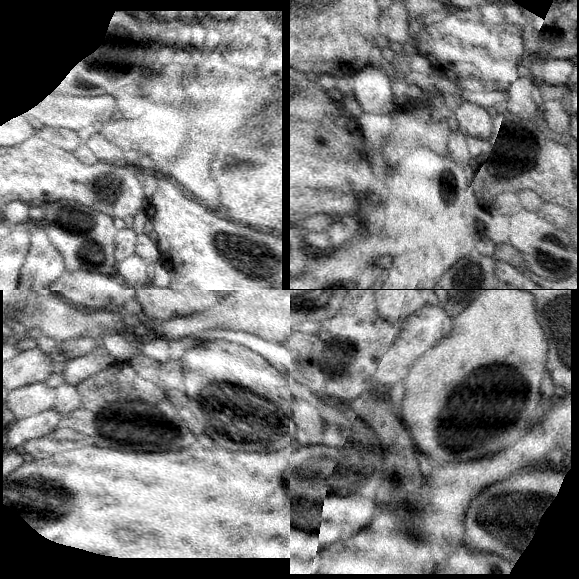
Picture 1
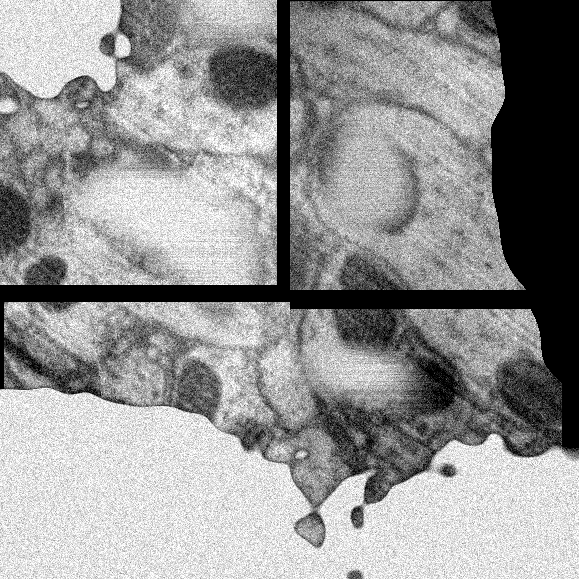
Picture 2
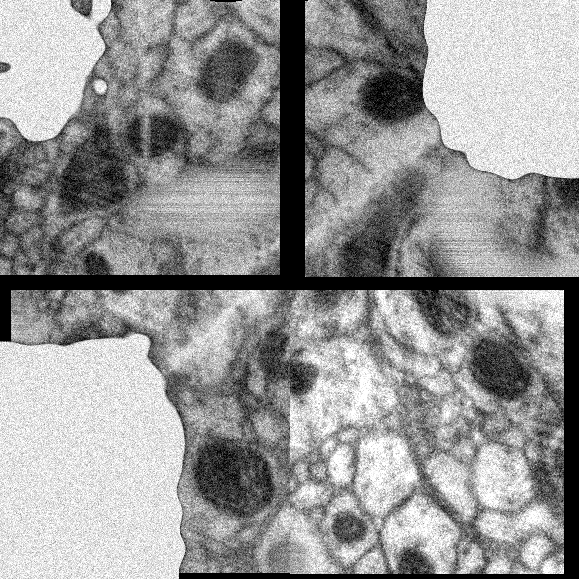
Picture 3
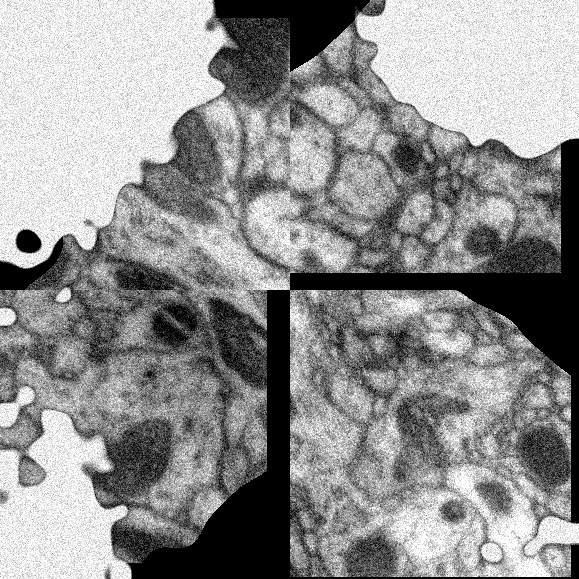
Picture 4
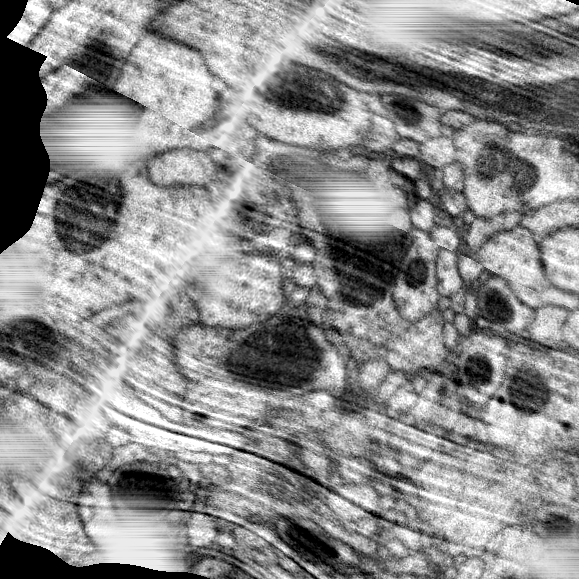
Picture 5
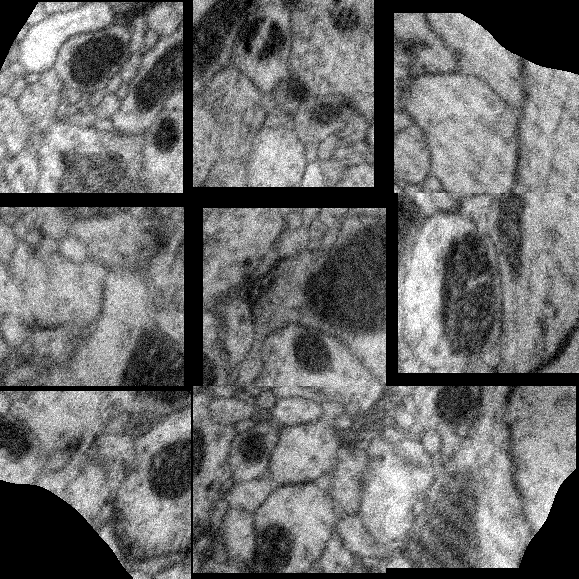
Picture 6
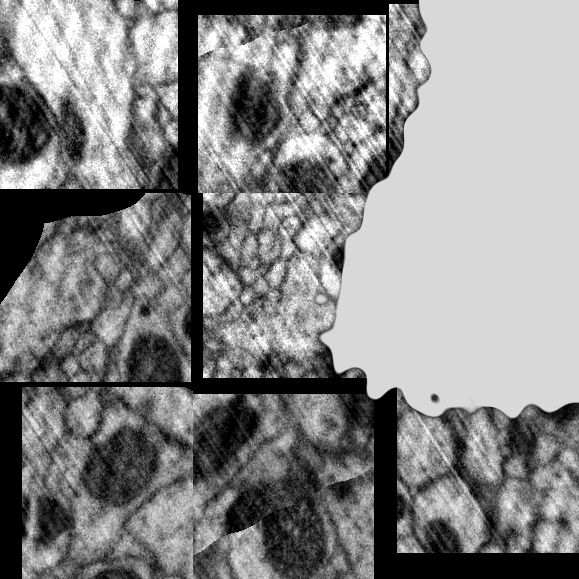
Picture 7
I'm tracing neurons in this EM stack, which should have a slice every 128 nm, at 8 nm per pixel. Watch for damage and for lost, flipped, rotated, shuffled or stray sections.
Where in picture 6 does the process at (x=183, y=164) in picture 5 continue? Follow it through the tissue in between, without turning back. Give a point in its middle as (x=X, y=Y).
(x=409, y=158)

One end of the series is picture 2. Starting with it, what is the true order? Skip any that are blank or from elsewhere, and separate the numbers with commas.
2, 1, 7, 3, 6, 4, 5

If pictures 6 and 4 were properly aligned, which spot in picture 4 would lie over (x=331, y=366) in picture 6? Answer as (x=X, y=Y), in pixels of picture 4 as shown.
(x=472, y=252)

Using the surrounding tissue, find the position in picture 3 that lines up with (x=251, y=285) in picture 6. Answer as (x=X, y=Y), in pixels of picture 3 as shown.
(x=249, y=360)

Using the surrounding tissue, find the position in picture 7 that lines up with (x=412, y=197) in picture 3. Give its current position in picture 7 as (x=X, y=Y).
(x=215, y=457)

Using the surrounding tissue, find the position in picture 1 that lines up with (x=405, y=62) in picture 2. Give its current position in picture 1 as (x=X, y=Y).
(x=405, y=548)

